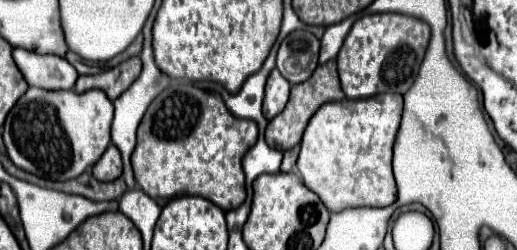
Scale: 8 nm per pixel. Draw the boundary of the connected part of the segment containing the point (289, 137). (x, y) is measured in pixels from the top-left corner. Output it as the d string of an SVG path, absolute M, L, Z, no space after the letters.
M328 61L324 65L318 65L316 71L312 73L312 77L300 85L294 85L292 87L292 93L290 93L290 99L288 99L288 105L284 107L284 111L280 115L276 115L268 127L266 127L266 141L268 145L272 145L274 149L280 149L280 151L288 151L292 149L294 145L300 143L302 139L302 133L310 121L310 117L318 111L318 107L322 107L324 103L328 101L336 101L336 99L344 99L344 91L340 89L340 81L338 81L338 71L336 71L336 61Z

